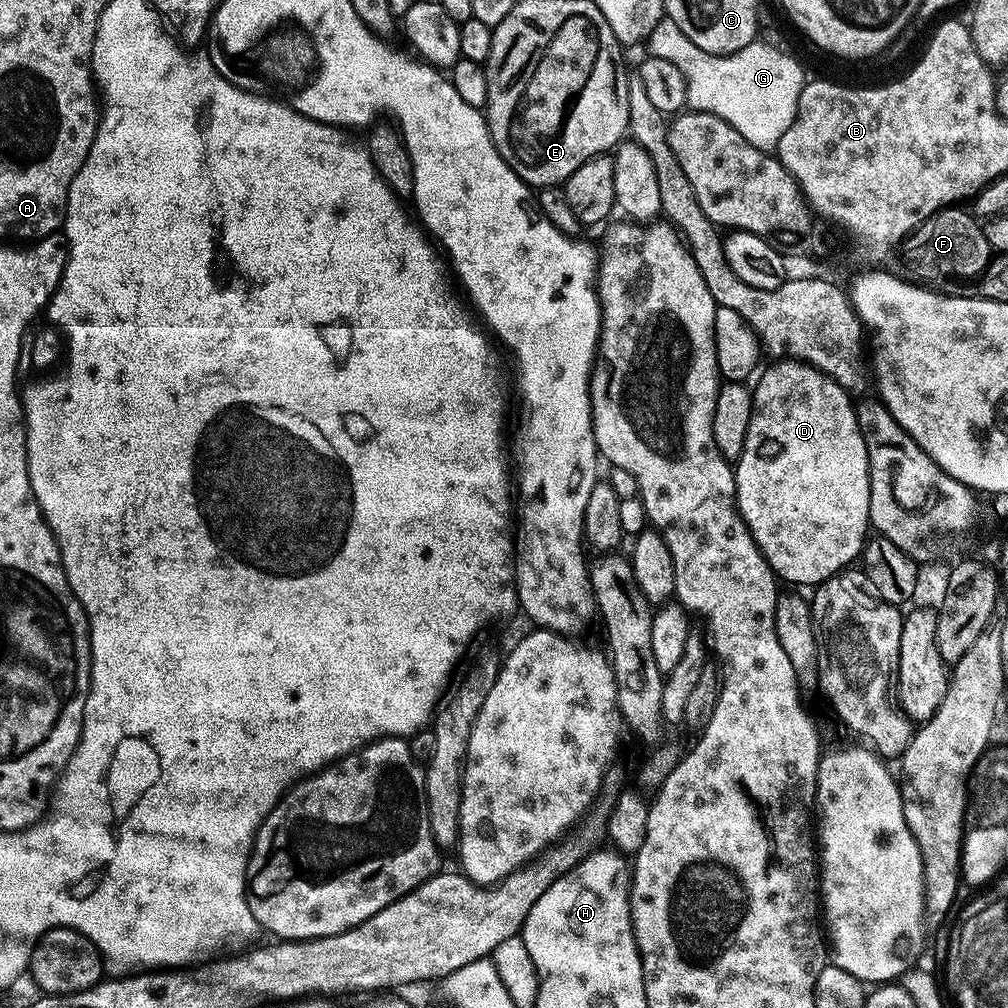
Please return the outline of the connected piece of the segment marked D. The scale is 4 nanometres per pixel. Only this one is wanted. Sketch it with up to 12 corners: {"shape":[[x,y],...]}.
{"shape":[[780,358],[752,388],[736,507],[781,581],[864,551],[853,397]]}

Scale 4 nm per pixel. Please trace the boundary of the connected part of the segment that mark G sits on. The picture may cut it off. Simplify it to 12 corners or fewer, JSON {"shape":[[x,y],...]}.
{"shape":[[667,18],[646,47],[682,70],[689,109],[779,149],[804,68],[753,42],[698,50]]}

